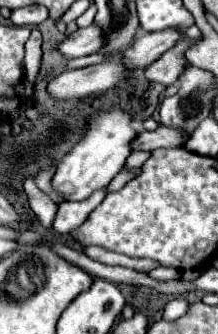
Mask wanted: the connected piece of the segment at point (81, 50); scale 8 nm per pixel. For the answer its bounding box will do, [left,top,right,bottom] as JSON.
[59,24,105,58]

